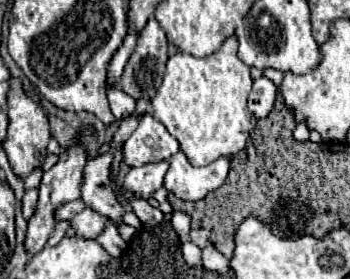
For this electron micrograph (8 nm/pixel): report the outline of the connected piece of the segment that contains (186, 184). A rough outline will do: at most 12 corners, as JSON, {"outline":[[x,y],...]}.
{"outline":[[185,153],[169,159],[165,189],[183,201],[199,201],[219,189],[229,159],[193,167]]}

